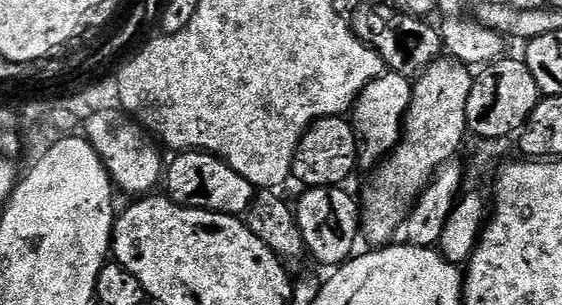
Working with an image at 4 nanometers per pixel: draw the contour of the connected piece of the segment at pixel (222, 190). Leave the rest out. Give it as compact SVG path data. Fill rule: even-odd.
M184 150L173 155L174 159L168 162L168 165L164 170L164 186L166 184L165 193L168 195L170 201L175 202L178 206L191 206L194 210L211 210L217 214L233 214L235 216L245 215L246 209L252 204L254 195L256 193L256 188L248 180L244 180L244 176L240 176L235 172L231 166L229 166L223 158L219 158L216 154L207 154L204 150Z

